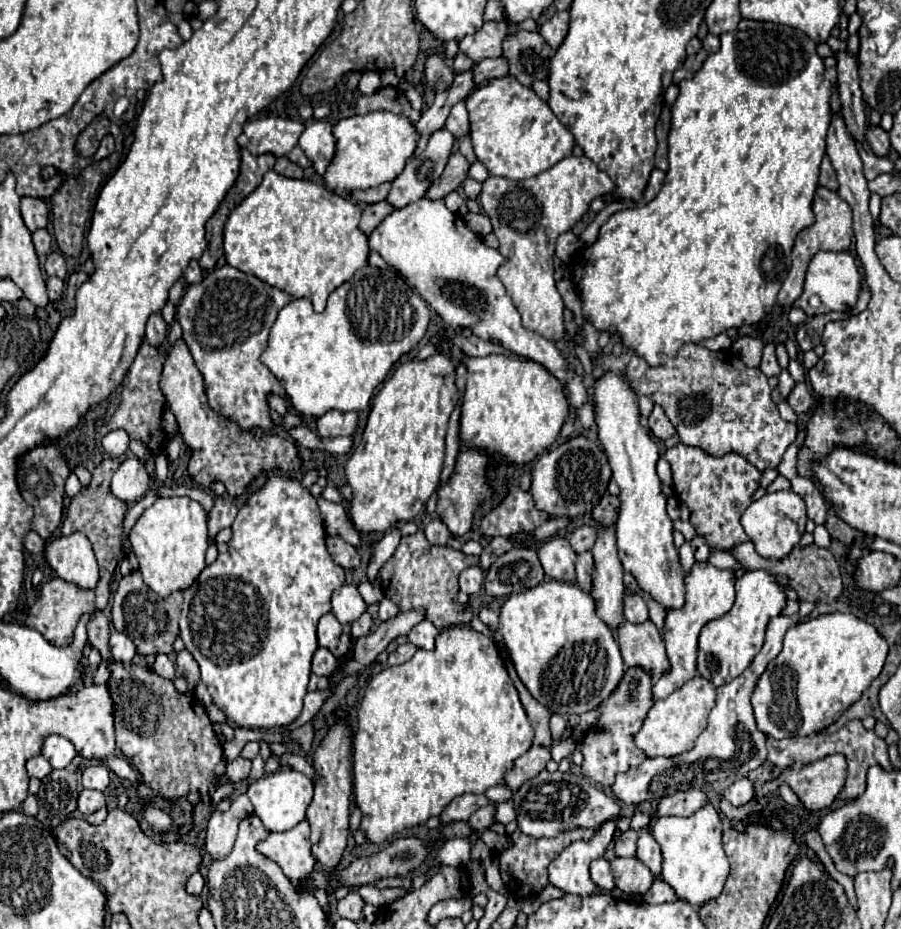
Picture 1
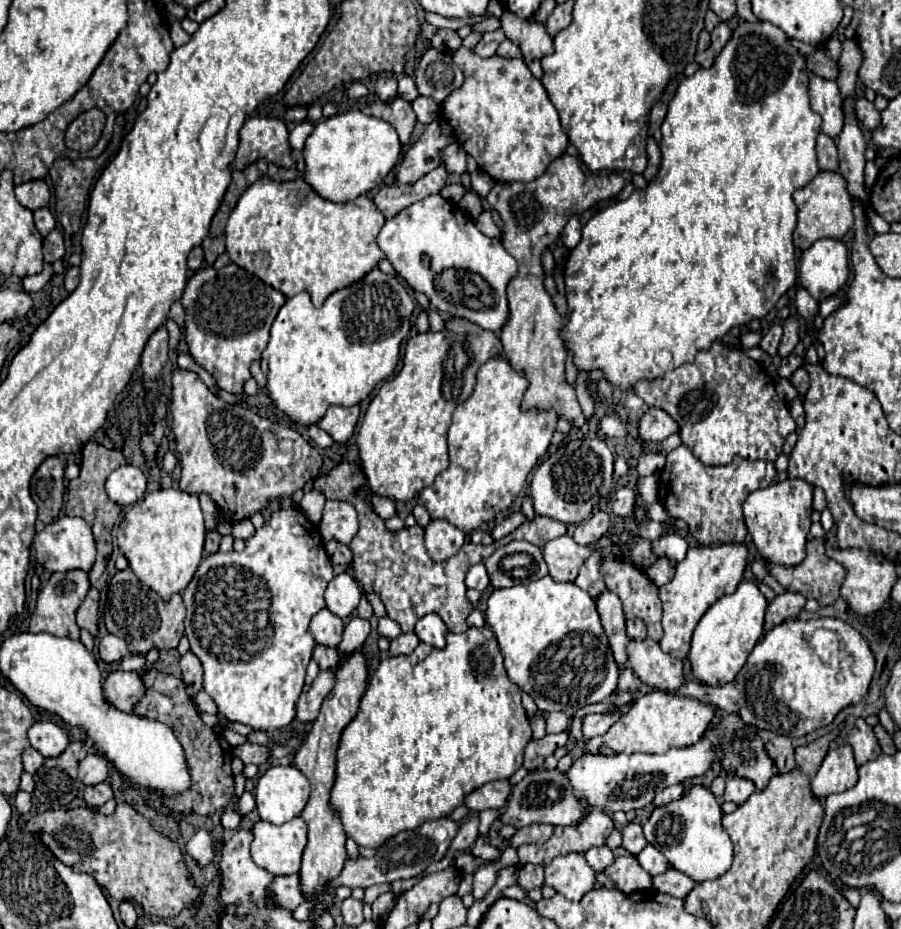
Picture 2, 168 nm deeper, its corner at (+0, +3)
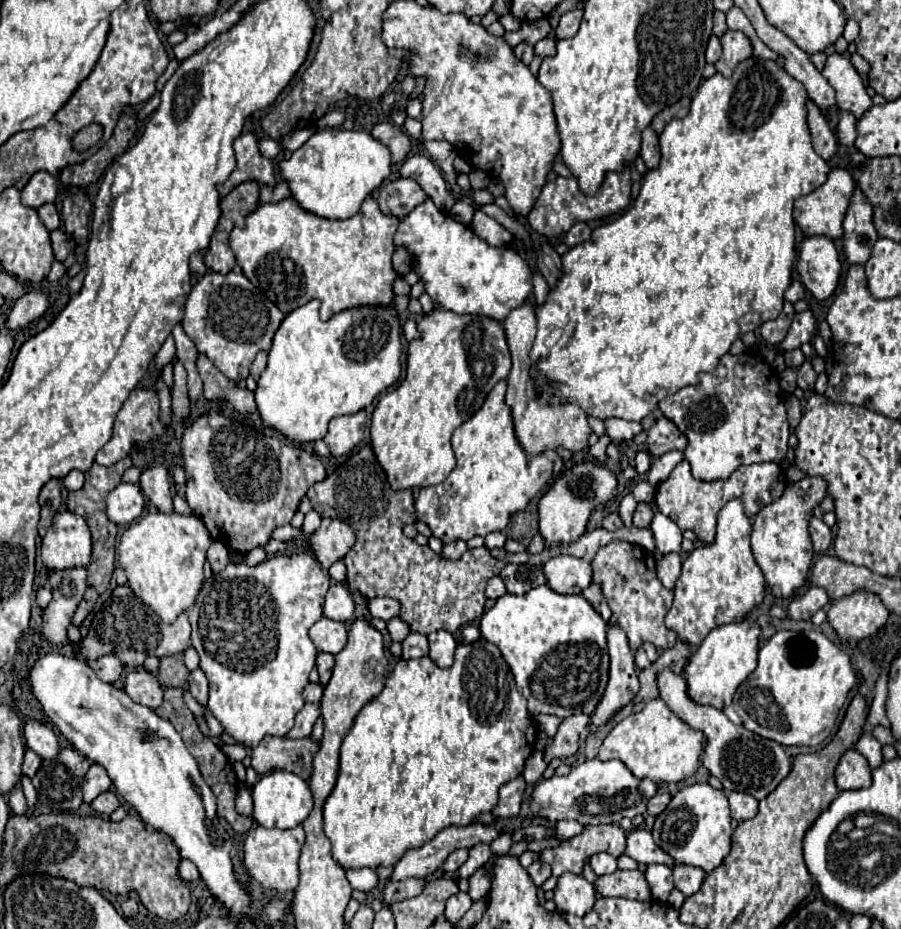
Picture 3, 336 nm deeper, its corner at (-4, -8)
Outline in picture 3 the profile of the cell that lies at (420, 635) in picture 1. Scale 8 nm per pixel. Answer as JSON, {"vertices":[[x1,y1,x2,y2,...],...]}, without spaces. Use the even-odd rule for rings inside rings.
{"vertices":[[435,631,429,635,429,657,443,669,453,665,453,653,457,649,457,641,449,631]]}

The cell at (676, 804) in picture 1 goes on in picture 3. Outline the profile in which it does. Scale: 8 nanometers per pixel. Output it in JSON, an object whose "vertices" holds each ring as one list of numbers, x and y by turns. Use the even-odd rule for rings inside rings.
{"vertices":[[659,791,655,797,649,799,649,803,647,803,647,813,649,813,649,815,659,815,659,813,669,805,669,801,671,801,671,795,669,795,667,791]]}

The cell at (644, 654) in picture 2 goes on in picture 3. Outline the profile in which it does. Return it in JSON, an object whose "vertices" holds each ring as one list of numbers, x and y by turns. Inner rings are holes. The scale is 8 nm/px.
{"vertices":[[665,669,659,675,659,691,661,699,679,719,683,719,691,729,701,731,705,735,703,765,709,769,711,775,721,781,725,791,743,791,753,795,755,799,763,799,789,775,791,761,779,743,751,733,743,725,731,723,727,715,715,707,693,703,687,695,687,683,681,675,675,675,673,671]]}

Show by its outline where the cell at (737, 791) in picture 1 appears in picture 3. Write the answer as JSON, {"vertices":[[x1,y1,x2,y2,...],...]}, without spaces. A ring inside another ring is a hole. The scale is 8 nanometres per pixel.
{"vertices":[[729,791,729,807,731,807,731,817,737,821,745,821,755,817,757,813,757,799,751,797,749,793,737,793,737,791]]}

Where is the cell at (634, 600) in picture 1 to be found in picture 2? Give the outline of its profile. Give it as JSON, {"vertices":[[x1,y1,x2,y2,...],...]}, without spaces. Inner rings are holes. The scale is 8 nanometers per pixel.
{"vertices":[[633,618,633,620,627,620,627,634,629,638,645,638,647,636,647,630,645,630,645,624,641,618]]}

